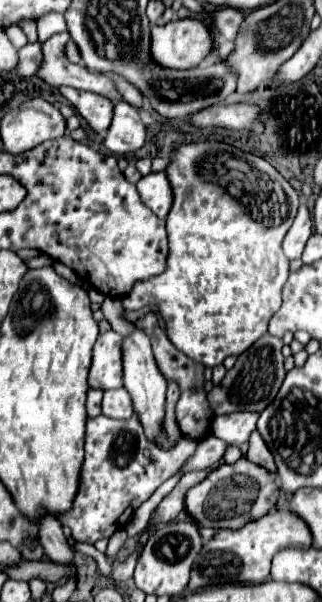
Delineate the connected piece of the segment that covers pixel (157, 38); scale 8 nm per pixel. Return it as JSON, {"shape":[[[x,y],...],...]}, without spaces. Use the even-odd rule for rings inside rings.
{"shape":[[[197,18],[151,26],[151,60],[161,68],[189,70],[211,52],[211,36]]]}

